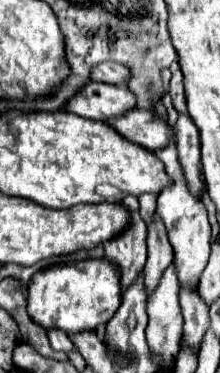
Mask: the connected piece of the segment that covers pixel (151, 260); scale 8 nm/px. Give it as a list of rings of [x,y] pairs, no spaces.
[[[153,214],[153,220],[147,226],[149,226],[149,234],[147,234],[149,256],[145,264],[145,284],[147,284],[147,292],[151,294],[159,284],[165,266],[169,266],[173,260],[173,248],[169,246],[165,224],[161,222],[161,218],[157,218],[157,214]]]

